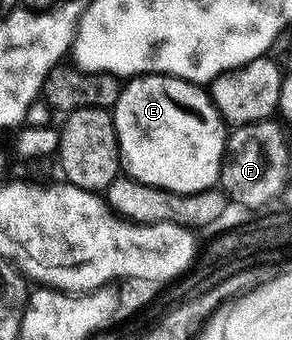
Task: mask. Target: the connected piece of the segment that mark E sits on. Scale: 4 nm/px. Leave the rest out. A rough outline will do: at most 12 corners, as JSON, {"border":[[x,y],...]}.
{"border":[[138,76],[111,113],[132,179],[219,185],[226,125],[201,85]]}

